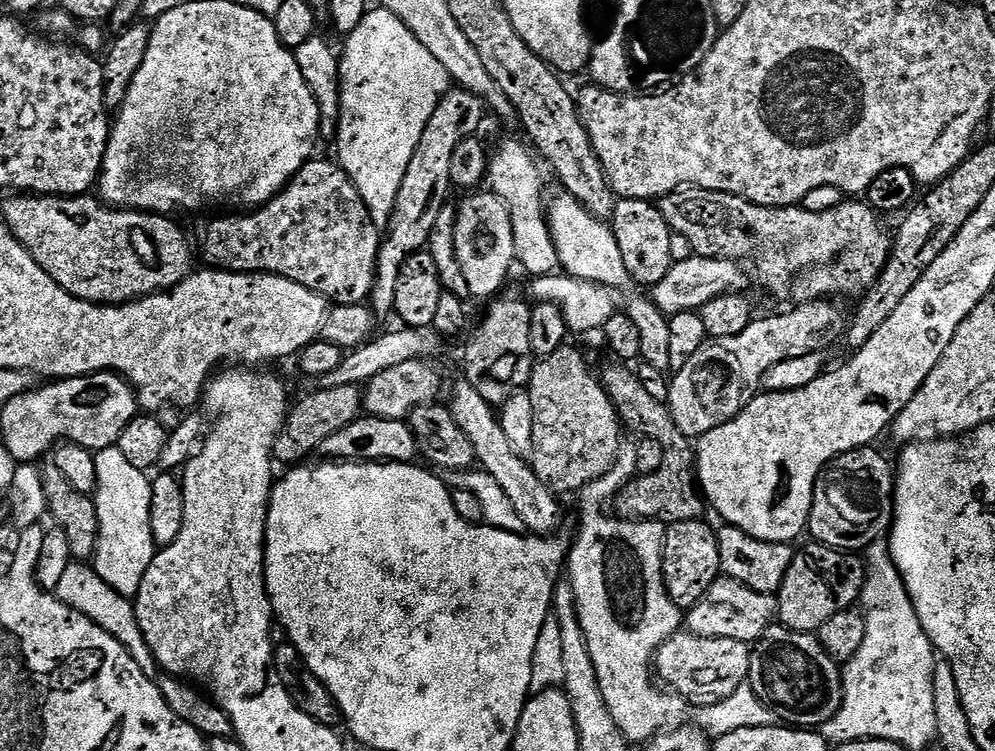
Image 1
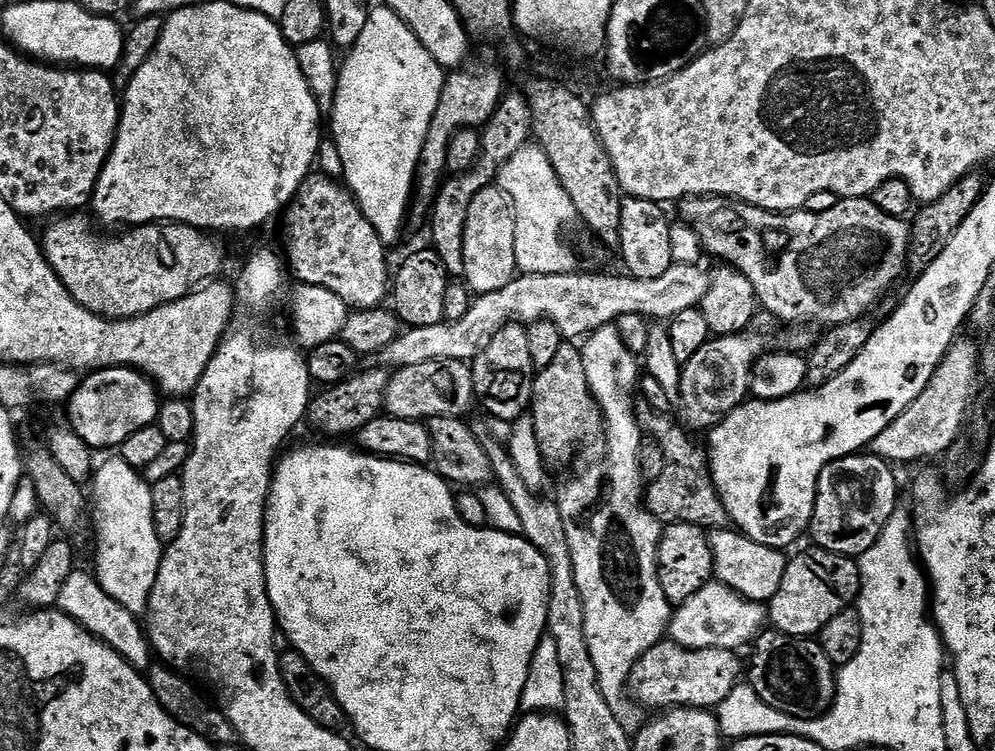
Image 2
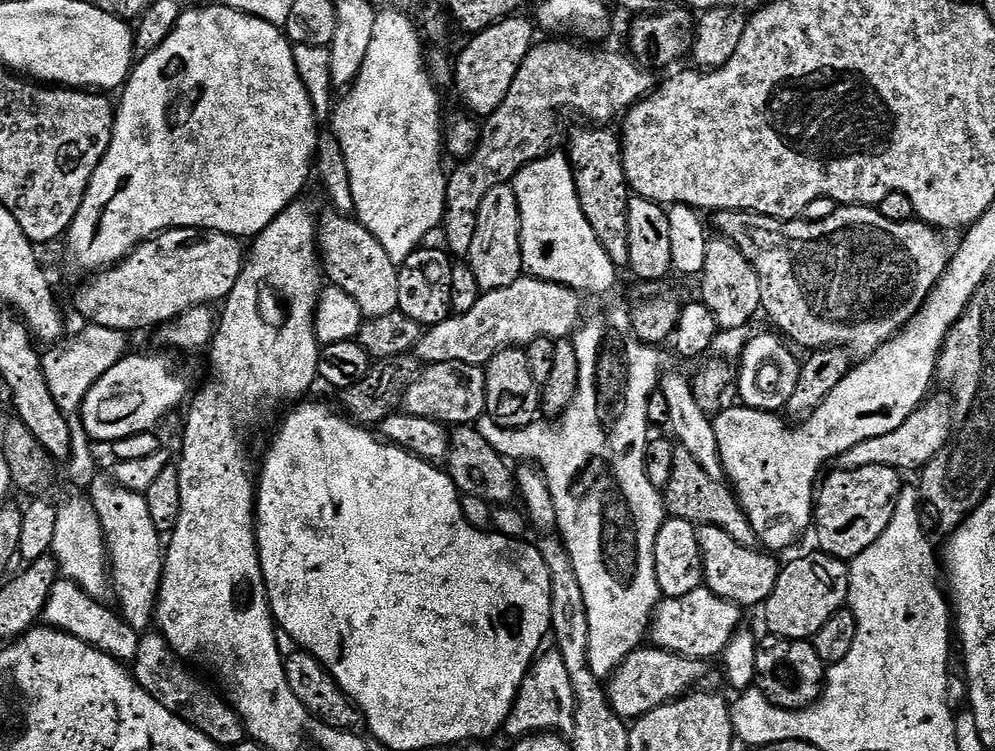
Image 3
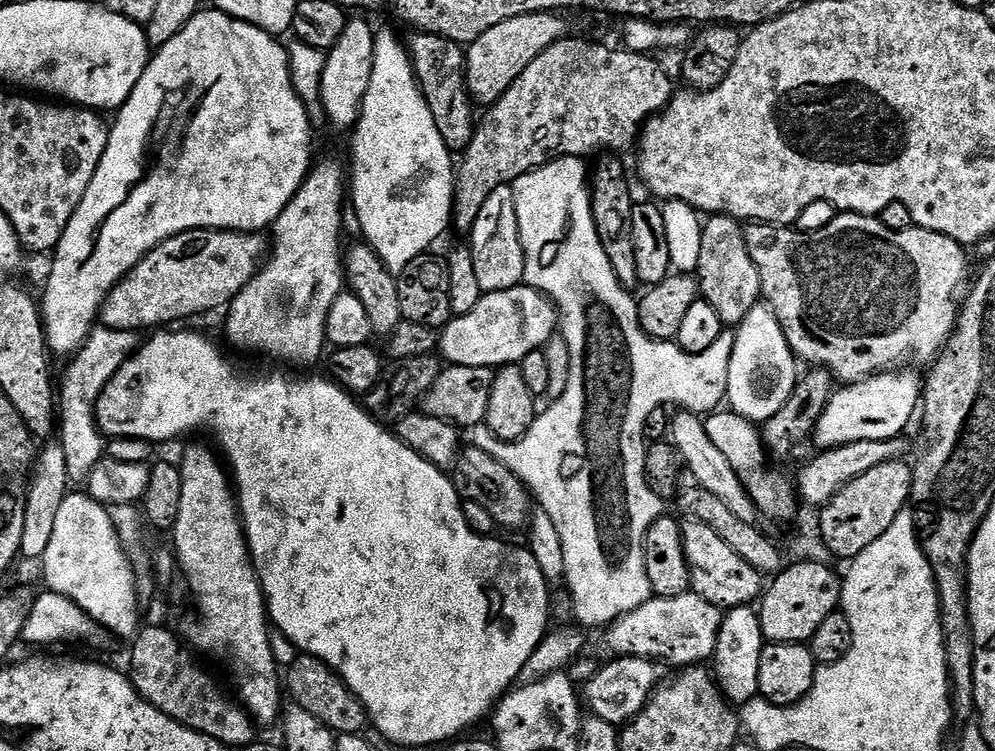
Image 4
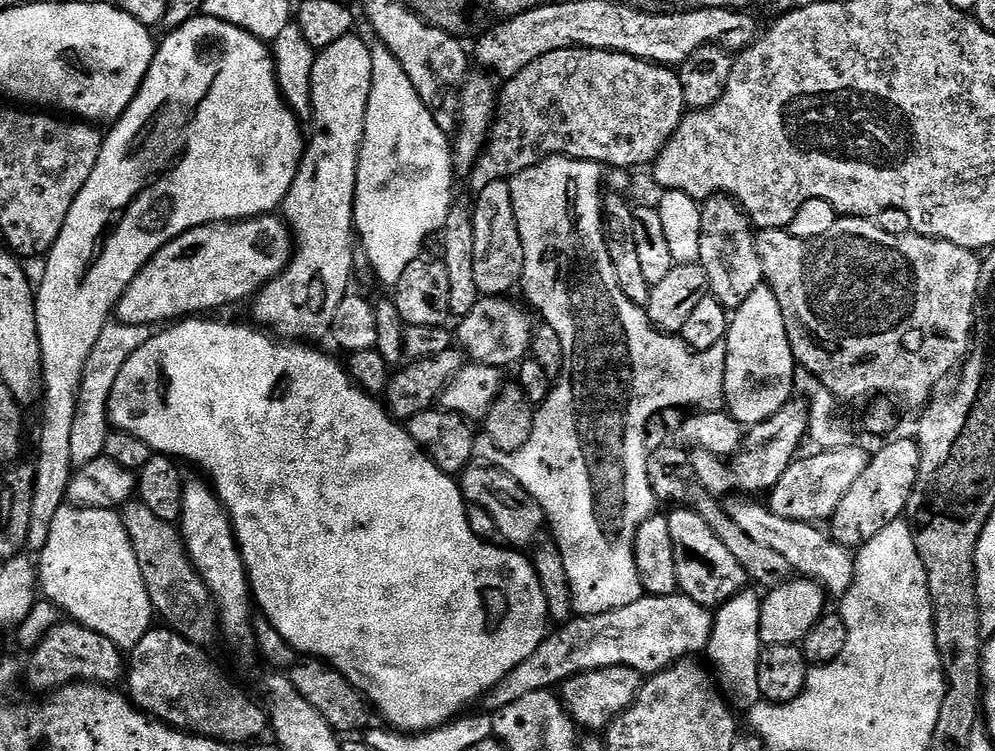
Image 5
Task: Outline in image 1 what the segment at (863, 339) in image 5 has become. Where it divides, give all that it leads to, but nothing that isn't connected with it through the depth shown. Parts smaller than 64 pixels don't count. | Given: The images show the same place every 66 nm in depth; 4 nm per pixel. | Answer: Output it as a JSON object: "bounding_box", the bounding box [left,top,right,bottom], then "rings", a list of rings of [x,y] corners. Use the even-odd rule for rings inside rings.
{"bounding_box":[658,187,893,302],"rings":[[[687,187],[661,196],[658,207],[669,228],[688,241],[695,255],[749,260],[757,282],[766,291],[776,296],[796,291],[795,299],[807,302],[835,297],[835,292],[859,297],[875,284],[886,266],[893,237],[880,225],[876,209],[856,200],[848,198],[833,208],[809,212],[803,206],[763,208],[734,194]]]}

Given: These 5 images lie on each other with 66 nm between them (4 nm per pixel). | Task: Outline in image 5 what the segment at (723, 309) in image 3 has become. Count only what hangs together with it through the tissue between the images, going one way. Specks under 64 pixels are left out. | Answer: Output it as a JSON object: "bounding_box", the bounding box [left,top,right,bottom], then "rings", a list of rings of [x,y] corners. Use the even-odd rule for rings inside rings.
{"bounding_box":[698,194,765,310],"rings":[[[717,194],[701,207],[701,252],[698,261],[706,270],[708,291],[722,306],[735,310],[765,283],[764,259],[756,249],[754,225],[731,196]]]}

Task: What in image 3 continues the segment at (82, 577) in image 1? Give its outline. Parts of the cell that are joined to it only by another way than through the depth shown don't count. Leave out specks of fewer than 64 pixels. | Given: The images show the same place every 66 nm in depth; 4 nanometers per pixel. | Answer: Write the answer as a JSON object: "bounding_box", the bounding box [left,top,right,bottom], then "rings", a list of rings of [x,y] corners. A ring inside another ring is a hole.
{"bounding_box":[43,578,140,664],"rings":[[[60,578],[51,588],[50,598],[44,607],[43,623],[56,628],[61,632],[70,633],[72,636],[85,640],[94,645],[100,652],[114,657],[120,663],[128,664],[137,656],[140,634],[123,620],[121,615],[106,607],[105,603],[93,599],[86,594],[76,583]]]}

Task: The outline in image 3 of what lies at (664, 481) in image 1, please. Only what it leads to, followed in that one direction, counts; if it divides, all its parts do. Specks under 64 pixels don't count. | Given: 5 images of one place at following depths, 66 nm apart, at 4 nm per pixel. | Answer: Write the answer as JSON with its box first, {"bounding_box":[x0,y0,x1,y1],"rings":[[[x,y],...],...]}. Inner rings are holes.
{"bounding_box":[662,446,758,548],"rings":[[[679,446],[672,449],[672,469],[668,484],[662,490],[665,513],[673,520],[685,520],[697,526],[718,526],[730,534],[734,542],[747,548],[756,548],[758,541],[750,526],[748,516],[740,509],[735,493],[727,483],[718,482],[698,466],[694,454]]]}

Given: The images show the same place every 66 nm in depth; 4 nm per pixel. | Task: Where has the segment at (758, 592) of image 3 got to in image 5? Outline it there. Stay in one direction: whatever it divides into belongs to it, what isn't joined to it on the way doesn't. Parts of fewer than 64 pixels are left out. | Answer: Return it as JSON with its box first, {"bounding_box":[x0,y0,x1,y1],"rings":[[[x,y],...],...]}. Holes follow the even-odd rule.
{"bounding_box":[667,506,749,610],"rings":[[[676,506],[667,513],[670,522],[670,538],[674,541],[674,566],[678,569],[678,589],[694,602],[709,610],[716,610],[739,592],[749,587],[746,570],[730,554],[722,538],[710,530],[706,518],[702,518],[688,506]]]}

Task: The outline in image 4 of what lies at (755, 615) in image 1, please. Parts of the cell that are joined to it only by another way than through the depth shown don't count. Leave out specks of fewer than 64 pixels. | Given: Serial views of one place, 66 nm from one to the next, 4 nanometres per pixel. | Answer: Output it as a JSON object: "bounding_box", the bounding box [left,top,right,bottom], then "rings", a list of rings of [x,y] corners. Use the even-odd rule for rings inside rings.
{"bounding_box":[603,590,725,666],"rings":[[[689,590],[678,598],[653,598],[638,610],[615,620],[603,629],[604,644],[613,657],[637,656],[679,666],[699,665],[713,659],[725,613]]]}

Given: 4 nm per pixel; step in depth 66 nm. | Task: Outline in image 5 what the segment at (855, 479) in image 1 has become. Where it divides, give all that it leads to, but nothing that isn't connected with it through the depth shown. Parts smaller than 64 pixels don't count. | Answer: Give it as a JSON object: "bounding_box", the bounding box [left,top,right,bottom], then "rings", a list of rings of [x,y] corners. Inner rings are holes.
{"bounding_box":[830,439,920,550],"rings":[[[915,439],[896,440],[893,444],[888,444],[885,448],[880,448],[869,459],[866,470],[862,470],[862,478],[854,482],[846,498],[842,500],[836,513],[830,521],[830,535],[832,539],[837,540],[843,548],[849,550],[859,549],[874,534],[882,534],[890,522],[901,519],[905,515],[904,511],[909,510],[911,505],[912,492],[915,490],[915,484],[919,478],[920,452]]]}

